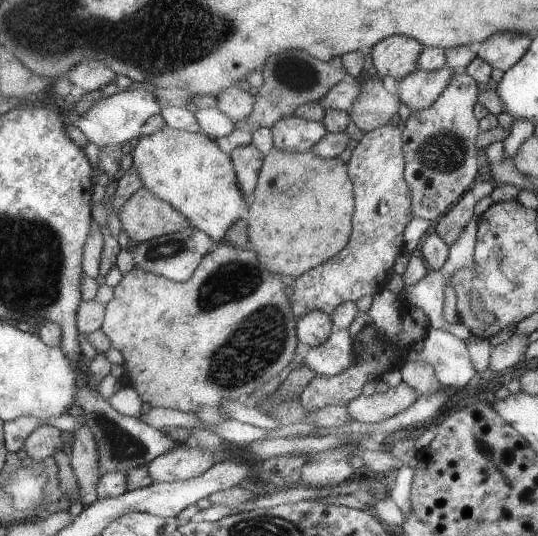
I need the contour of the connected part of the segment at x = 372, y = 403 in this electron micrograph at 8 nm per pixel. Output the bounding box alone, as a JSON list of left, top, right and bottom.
[345,381,418,423]

